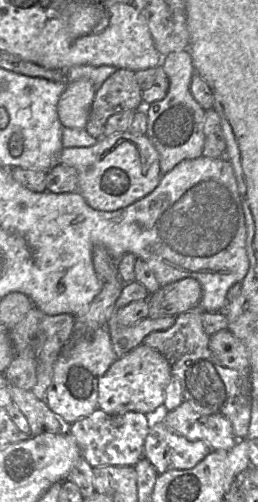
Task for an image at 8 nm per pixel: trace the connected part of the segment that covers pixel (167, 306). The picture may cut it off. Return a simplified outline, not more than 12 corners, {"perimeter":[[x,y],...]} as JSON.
{"perimeter":[[199,281],[161,286],[147,299],[149,317],[198,309]]}

